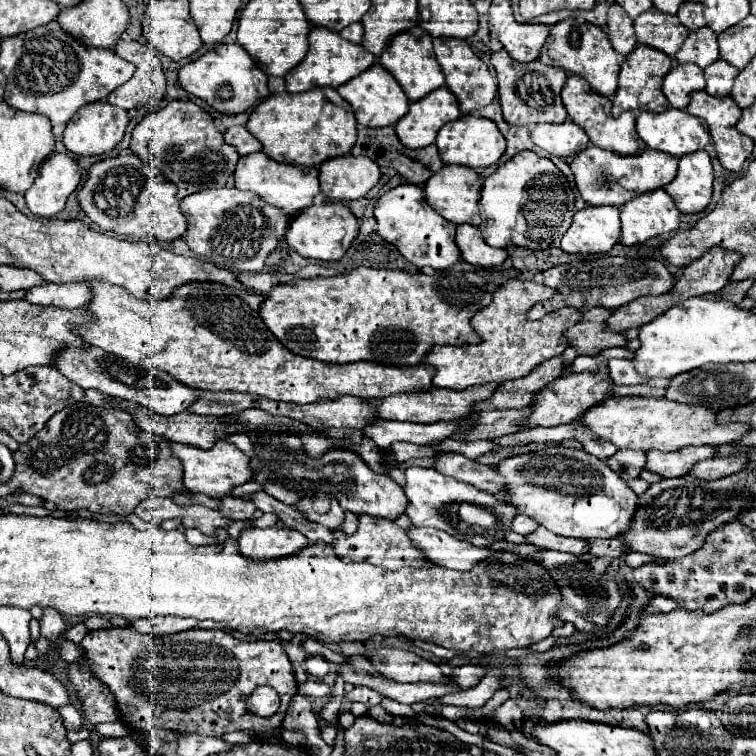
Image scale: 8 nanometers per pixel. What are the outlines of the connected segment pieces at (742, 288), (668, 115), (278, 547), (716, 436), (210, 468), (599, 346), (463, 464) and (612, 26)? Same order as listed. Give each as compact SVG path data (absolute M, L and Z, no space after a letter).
M744 279L738 283L728 283L720 293L714 295L714 299L726 299L730 303L740 303L746 297L746 291L752 287L752 279Z
M668 107L664 113L642 111L636 119L636 129L648 147L674 157L700 151L710 141L710 133L698 117L674 107Z
M250 527L244 529L238 539L240 553L246 553L252 559L272 559L292 555L298 553L308 543L310 541L302 533L286 527L268 527L268 529Z
M608 397L584 411L580 421L594 433L596 439L610 441L618 449L636 451L678 451L688 445L718 447L740 439L748 431L748 427L740 423L718 425L716 413L702 409L702 405L680 405L676 401L666 401L664 397Z
M168 441L168 447L172 455L180 459L184 467L184 485L192 493L202 493L208 497L224 497L230 493L234 485L246 483L252 477L252 471L248 467L248 457L228 441L216 441L210 449L200 449L194 445L184 445L174 441Z
M600 307L582 311L582 319L564 333L570 347L574 347L578 355L596 355L608 347L620 347L626 343L624 333L604 329L604 317L610 317L610 313L610 309Z
M440 453L434 457L434 469L444 473L446 477L454 477L458 481L470 483L486 493L500 493L500 477L488 465L482 465L474 459L464 457L462 453Z
M614 3L608 9L606 33L608 33L608 39L610 39L612 47L620 55L628 55L628 53L632 53L632 49L636 49L638 41L636 41L636 35L634 35L632 19L628 17L628 13L618 3Z

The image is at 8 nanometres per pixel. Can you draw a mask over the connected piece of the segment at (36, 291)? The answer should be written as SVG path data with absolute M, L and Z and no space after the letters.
M42 283L26 291L24 297L34 305L54 305L60 309L82 309L90 301L90 289L84 283Z

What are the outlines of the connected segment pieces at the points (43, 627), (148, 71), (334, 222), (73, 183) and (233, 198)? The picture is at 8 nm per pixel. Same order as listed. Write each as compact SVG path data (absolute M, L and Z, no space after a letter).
M44 609L44 617L40 619L40 635L50 641L50 645L56 645L58 637L66 631L66 621L56 609Z
M120 39L114 47L116 55L136 65L134 75L108 95L108 103L134 109L148 101L160 101L166 93L166 77L156 51L132 39Z
M324 203L324 205L310 205L302 209L298 215L292 217L286 241L294 247L302 257L316 259L316 261L338 261L348 249L350 243L358 235L358 219L354 213L342 203Z
M52 153L44 165L40 167L40 173L34 181L34 185L26 191L26 203L28 203L28 209L38 215L38 217L54 217L56 213L60 213L66 205L66 199L68 195L78 187L82 175L80 175L80 167L78 163L66 155L66 153Z
M234 185L192 193L180 201L180 207L188 219L188 231L184 235L188 247L206 261L230 271L262 271L266 257L278 247L290 221L256 193L240 191Z

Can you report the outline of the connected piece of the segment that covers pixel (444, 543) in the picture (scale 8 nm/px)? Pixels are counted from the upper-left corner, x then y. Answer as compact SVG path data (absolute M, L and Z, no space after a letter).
M410 527L406 529L406 535L414 547L428 557L430 563L442 565L446 569L468 571L476 561L494 559L494 553L488 547L476 547L472 543L458 541L440 529Z

